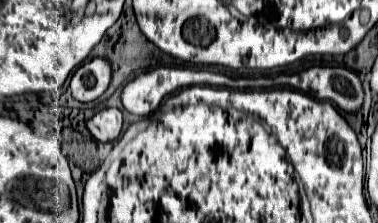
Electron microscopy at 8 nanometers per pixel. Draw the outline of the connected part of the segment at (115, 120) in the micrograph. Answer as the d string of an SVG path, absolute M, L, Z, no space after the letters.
M105 108L97 112L89 122L87 128L91 130L93 138L99 142L113 142L119 138L123 128L123 114L119 108Z

